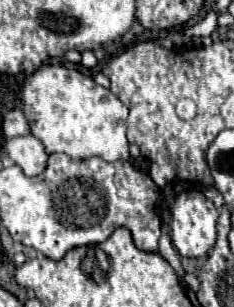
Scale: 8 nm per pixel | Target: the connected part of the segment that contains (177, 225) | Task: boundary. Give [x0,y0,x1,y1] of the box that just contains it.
[171,191,217,257]

